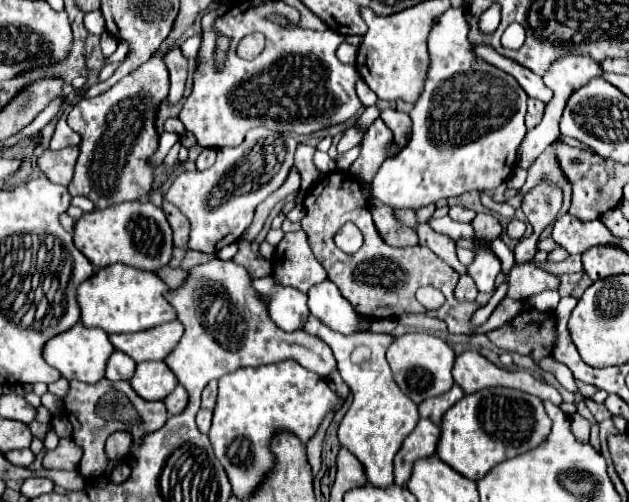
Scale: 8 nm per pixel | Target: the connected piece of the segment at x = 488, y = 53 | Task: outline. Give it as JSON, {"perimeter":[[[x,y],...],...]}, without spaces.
{"perimeter":[[[475,46],[473,50],[475,50],[485,62],[489,62],[489,64],[501,68],[503,72],[511,74],[511,76],[519,82],[519,86],[527,92],[529,98],[537,98],[537,100],[541,100],[543,104],[549,104],[549,102],[551,102],[553,92],[551,92],[547,86],[543,86],[543,80],[541,80],[537,74],[533,74],[531,70],[527,70],[525,66],[519,66],[519,64],[513,62],[511,58],[503,58],[501,54],[495,54],[495,50],[491,50],[491,46]]]}

